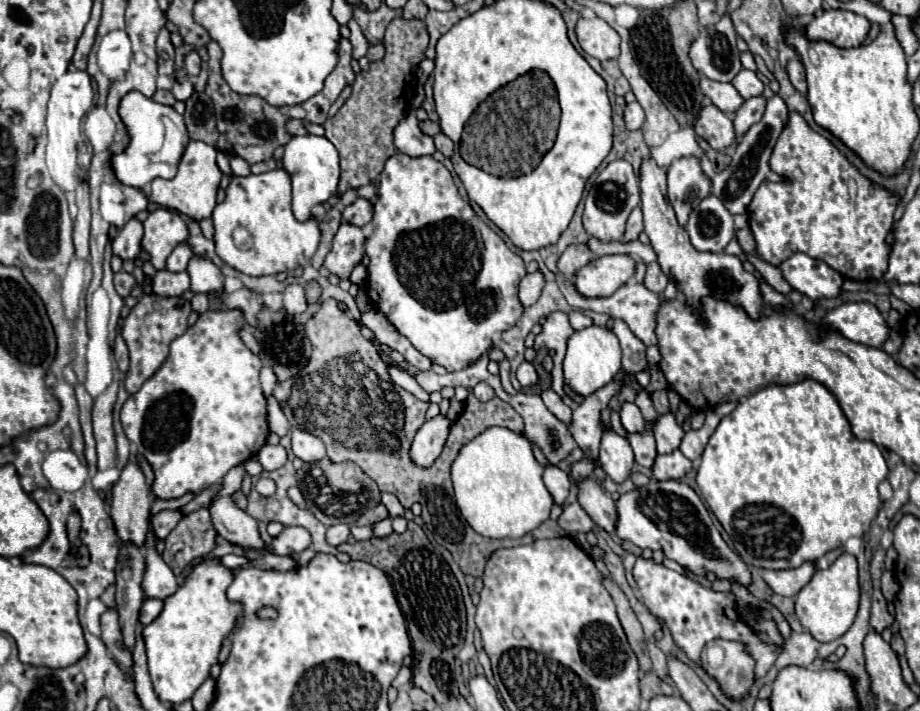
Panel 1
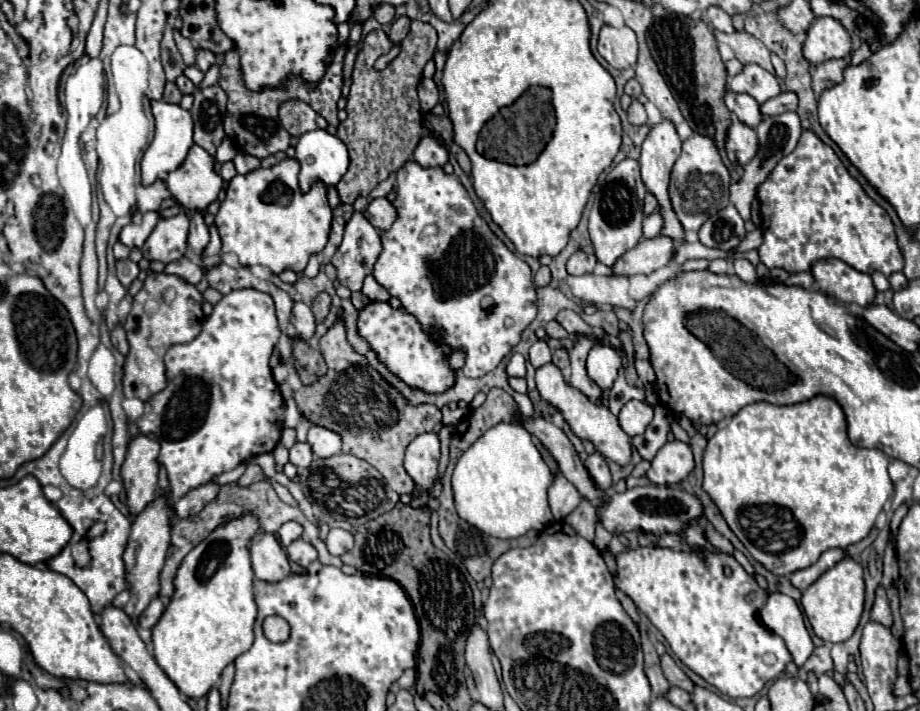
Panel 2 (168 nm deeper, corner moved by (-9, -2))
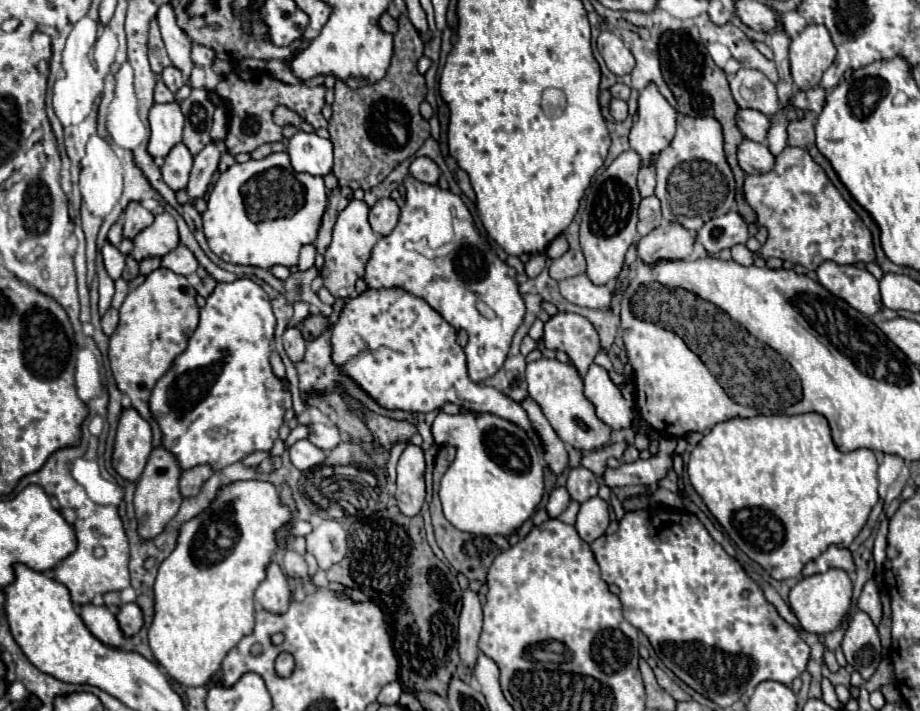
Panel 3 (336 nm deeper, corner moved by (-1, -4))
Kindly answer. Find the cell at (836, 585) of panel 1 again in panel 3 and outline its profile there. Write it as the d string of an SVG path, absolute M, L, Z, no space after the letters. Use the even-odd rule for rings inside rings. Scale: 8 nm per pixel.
M833 568L823 574L815 574L799 580L789 592L789 606L805 632L825 636L843 624L851 606L851 592L853 592L853 584L849 574L845 570Z

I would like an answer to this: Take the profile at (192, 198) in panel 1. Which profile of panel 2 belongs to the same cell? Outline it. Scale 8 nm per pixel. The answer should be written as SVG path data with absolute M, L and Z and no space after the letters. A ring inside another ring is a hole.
M197 144L189 148L185 162L167 176L169 192L181 206L191 210L205 210L217 200L221 186L221 176L213 172L213 158Z

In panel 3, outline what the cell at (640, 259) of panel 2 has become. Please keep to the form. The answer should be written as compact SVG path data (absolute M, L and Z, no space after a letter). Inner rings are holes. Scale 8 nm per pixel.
M665 222L637 242L637 256L655 266L659 260L685 260L693 254L693 234L681 224Z

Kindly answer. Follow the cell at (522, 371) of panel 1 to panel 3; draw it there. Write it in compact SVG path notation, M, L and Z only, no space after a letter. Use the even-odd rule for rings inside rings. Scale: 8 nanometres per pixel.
M541 358L537 362L527 364L525 380L529 396L541 406L545 418L551 422L553 430L565 444L587 452L599 450L609 444L611 428L597 418L593 404L583 394L583 380L579 378L577 370L571 364L561 364L559 360Z

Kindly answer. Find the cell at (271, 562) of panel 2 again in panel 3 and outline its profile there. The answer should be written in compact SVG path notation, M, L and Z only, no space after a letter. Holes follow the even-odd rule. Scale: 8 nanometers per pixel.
M269 562L269 566L265 568L265 574L267 574L265 580L255 590L255 602L259 608L281 614L287 610L287 604L289 604L287 576L277 562Z

